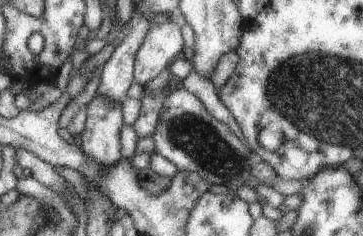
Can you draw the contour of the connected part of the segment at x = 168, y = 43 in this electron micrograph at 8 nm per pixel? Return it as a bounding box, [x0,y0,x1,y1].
[134,21,183,87]

